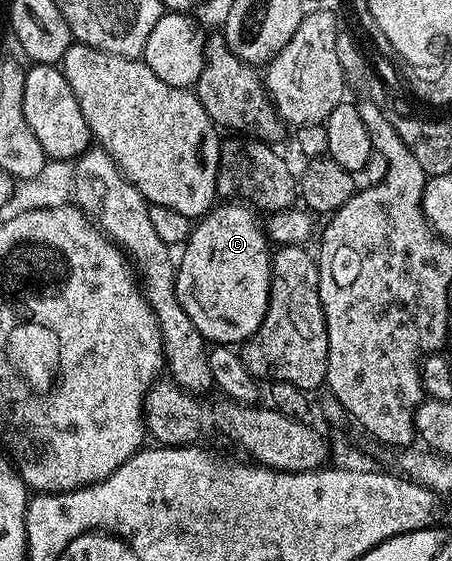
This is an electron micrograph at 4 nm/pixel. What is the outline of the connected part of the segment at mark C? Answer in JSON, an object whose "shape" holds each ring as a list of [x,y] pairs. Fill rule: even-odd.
{"shape":[[[224,202],[194,223],[182,247],[183,255],[177,258],[176,296],[208,343],[242,344],[257,332],[267,315],[273,250],[264,223],[249,207],[242,206],[247,204]]]}

